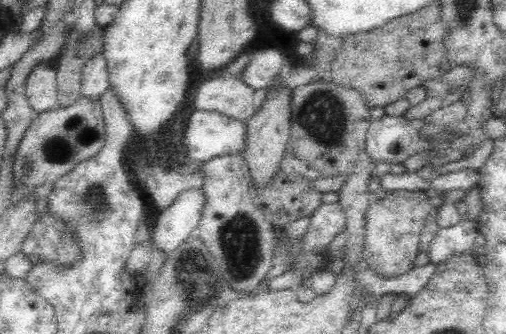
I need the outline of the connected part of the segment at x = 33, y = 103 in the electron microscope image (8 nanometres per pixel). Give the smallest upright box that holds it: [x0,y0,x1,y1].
[25,64,57,114]

